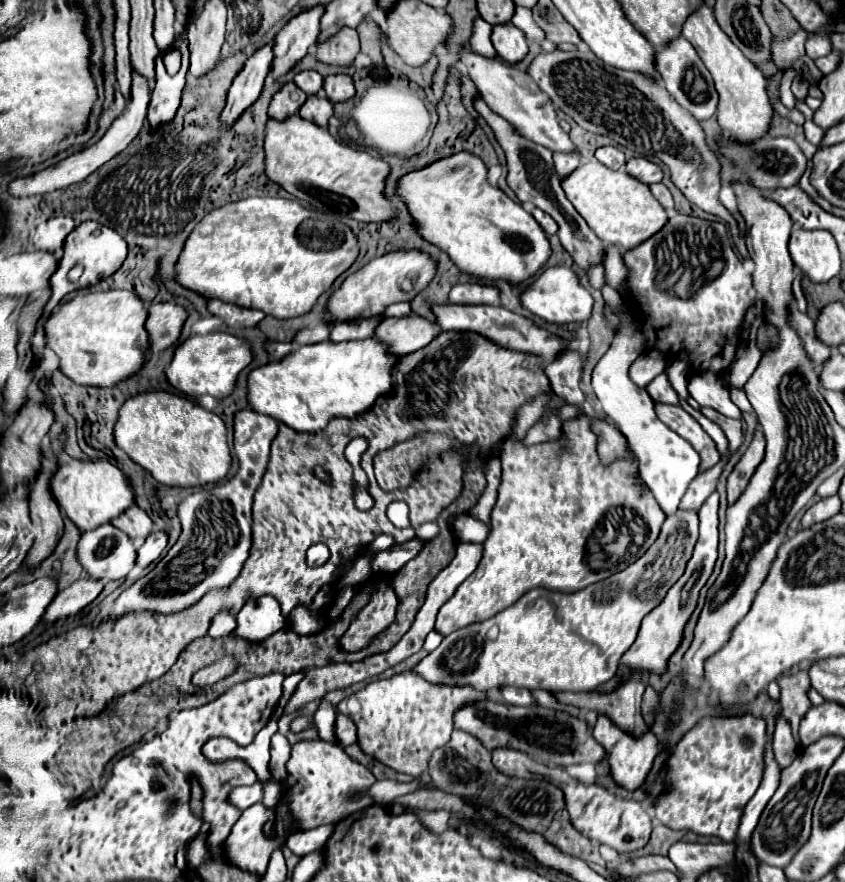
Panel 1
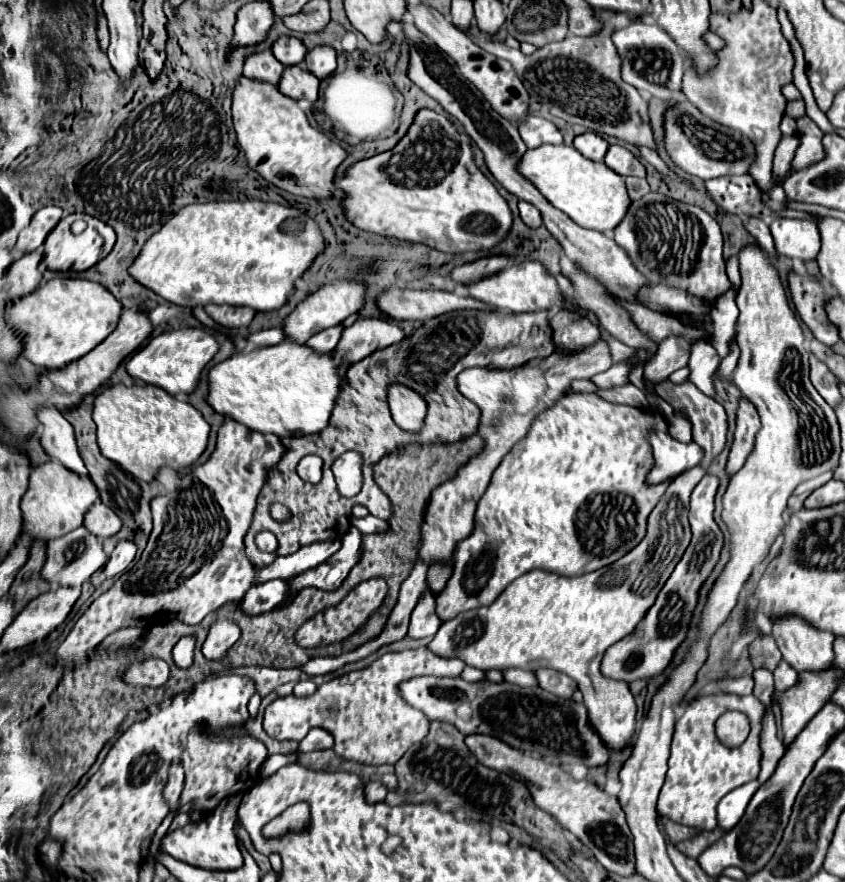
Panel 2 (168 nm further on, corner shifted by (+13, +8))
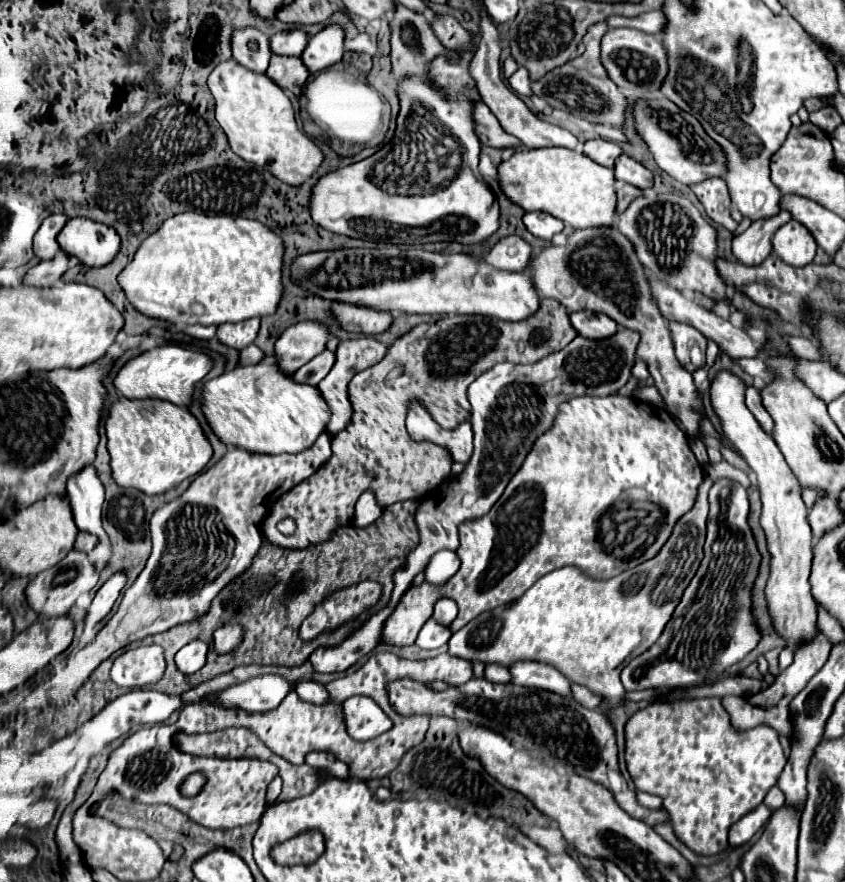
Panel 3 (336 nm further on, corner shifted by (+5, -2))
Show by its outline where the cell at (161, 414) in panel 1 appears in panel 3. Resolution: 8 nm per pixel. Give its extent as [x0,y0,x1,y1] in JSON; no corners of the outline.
[105,398,213,496]

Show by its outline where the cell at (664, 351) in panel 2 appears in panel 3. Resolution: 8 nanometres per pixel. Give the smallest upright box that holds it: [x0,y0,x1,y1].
[669,322,707,372]

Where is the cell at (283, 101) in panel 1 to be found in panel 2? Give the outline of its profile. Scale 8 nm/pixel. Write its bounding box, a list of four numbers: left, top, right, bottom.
[245,50,283,86]

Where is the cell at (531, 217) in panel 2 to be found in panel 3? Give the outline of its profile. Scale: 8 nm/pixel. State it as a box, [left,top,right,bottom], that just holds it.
[523,212,565,242]

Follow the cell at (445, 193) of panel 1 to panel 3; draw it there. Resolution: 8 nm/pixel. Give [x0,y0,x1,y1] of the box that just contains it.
[309,50,499,244]

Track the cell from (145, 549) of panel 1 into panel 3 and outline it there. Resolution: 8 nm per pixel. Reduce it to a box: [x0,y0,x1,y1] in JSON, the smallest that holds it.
[85,572,127,630]

